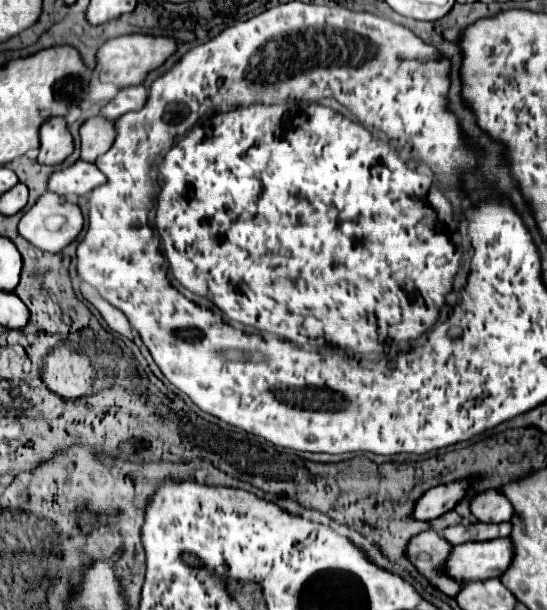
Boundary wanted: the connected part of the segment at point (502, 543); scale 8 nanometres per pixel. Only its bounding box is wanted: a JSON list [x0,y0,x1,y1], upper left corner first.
[447,538,513,582]

